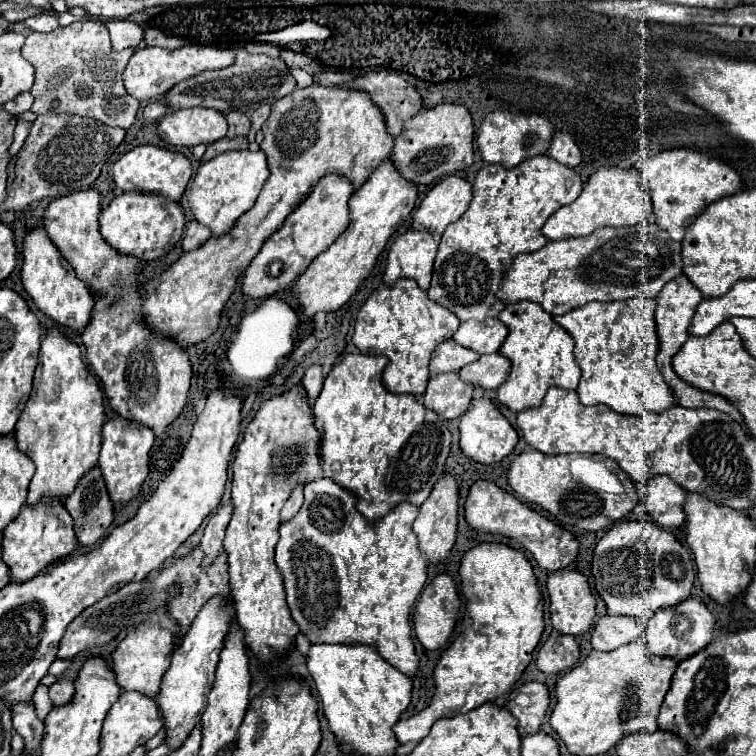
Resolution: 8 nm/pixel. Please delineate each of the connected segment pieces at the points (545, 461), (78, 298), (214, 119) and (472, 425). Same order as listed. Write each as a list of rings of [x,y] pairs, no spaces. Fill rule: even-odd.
[[[526,450],[522,452],[510,466],[510,472],[508,472],[508,484],[512,486],[512,490],[524,498],[526,502],[530,504],[538,504],[542,510],[550,512],[560,524],[564,526],[578,526],[582,530],[590,530],[590,532],[596,532],[596,530],[604,530],[616,522],[620,522],[622,518],[626,518],[634,506],[640,502],[640,492],[636,488],[636,484],[614,464],[614,460],[610,458],[602,458],[606,462],[606,466],[618,474],[622,486],[624,486],[624,492],[614,496],[614,494],[604,494],[604,492],[594,492],[594,490],[588,490],[588,488],[582,488],[582,486],[576,486],[576,482],[572,480],[570,476],[570,470],[568,470],[568,464],[570,460],[576,458],[572,454],[558,454],[558,456],[546,456],[538,450]]]
[[[36,228],[24,238],[22,286],[34,300],[34,304],[40,308],[40,312],[44,312],[52,322],[70,328],[74,332],[80,332],[90,324],[94,296],[86,288],[86,284],[80,282],[74,268],[62,258],[60,250],[50,242],[44,228]]]
[[[182,108],[176,110],[158,124],[160,136],[172,146],[192,148],[196,144],[212,144],[226,136],[228,124],[218,110],[210,108]]]
[[[488,398],[472,400],[472,408],[460,418],[460,448],[462,452],[480,464],[496,464],[504,460],[516,446],[518,434],[510,422],[498,412]]]

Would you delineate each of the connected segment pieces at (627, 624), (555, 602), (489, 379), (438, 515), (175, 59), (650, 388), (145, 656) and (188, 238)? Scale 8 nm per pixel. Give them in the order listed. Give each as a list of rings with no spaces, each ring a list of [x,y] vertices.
[[[606,614],[596,622],[592,632],[592,646],[594,650],[610,652],[618,646],[624,646],[638,638],[644,632],[644,624],[630,616],[612,616]]]
[[[568,568],[552,572],[548,576],[548,594],[550,594],[550,620],[552,620],[552,628],[558,634],[582,636],[592,628],[596,616],[596,600],[590,592],[590,584],[584,574]]]
[[[498,352],[484,354],[476,362],[466,364],[458,374],[468,384],[482,386],[484,390],[496,390],[510,374],[510,360]]]
[[[442,476],[434,490],[430,492],[428,500],[420,506],[418,518],[414,520],[414,534],[418,538],[420,550],[430,558],[430,562],[442,560],[456,540],[456,524],[458,524],[458,484],[452,476]]]
[[[158,46],[138,48],[124,70],[124,88],[138,100],[162,100],[166,92],[174,88],[178,82],[204,70],[228,68],[230,64],[234,64],[234,60],[236,60],[236,52],[210,48],[210,46],[186,46],[178,50],[164,50]]]
[[[630,298],[620,302],[588,302],[582,308],[576,308],[564,316],[554,316],[554,320],[574,338],[574,356],[582,370],[578,400],[584,406],[604,404],[620,414],[644,414],[644,412],[664,412],[676,404],[672,388],[664,382],[658,366],[656,354],[660,348],[656,322],[654,322],[656,300],[654,298]]]
[[[166,610],[154,612],[150,620],[146,620],[146,624],[132,630],[112,652],[112,670],[116,676],[116,684],[124,692],[134,690],[148,698],[154,698],[160,690],[160,680],[170,666],[170,656],[176,644],[176,634],[178,634],[178,626],[168,616]]]
[[[192,220],[188,226],[186,226],[186,232],[184,232],[184,240],[182,240],[182,248],[184,252],[190,252],[192,248],[198,248],[202,242],[206,242],[210,238],[210,228],[198,224],[196,220]]]

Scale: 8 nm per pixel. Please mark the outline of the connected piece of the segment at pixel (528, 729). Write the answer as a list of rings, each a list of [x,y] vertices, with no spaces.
[[[528,682],[520,688],[520,692],[512,694],[508,710],[514,718],[518,718],[518,732],[522,738],[540,732],[548,706],[550,694],[548,688],[540,682]]]

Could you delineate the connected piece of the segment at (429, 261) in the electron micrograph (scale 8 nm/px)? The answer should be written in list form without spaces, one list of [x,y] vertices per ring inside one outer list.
[[[424,230],[404,232],[390,246],[386,270],[382,276],[384,284],[392,286],[400,278],[412,278],[418,282],[422,290],[428,290],[436,250],[438,244],[430,232]]]

